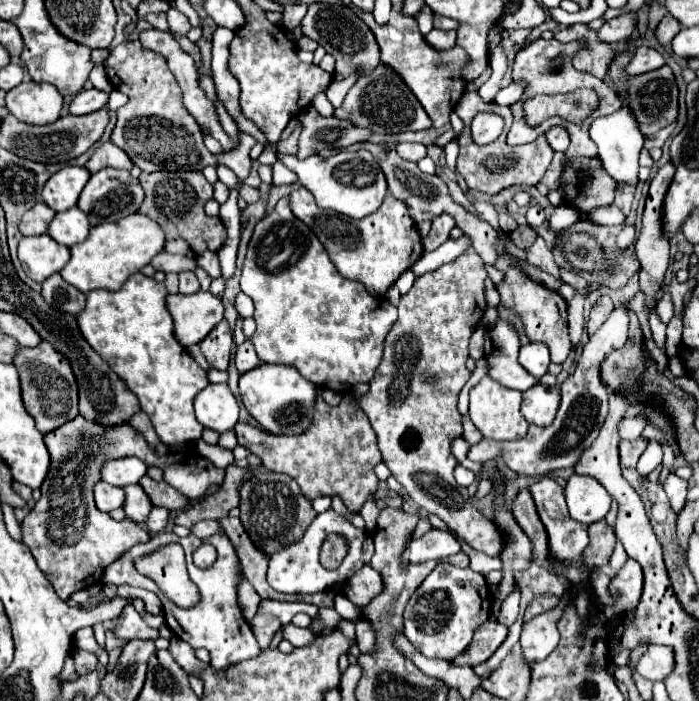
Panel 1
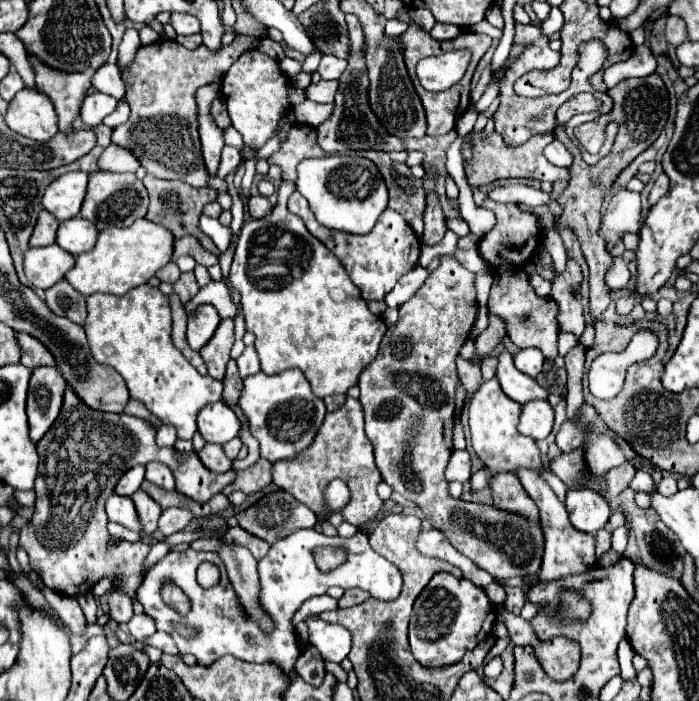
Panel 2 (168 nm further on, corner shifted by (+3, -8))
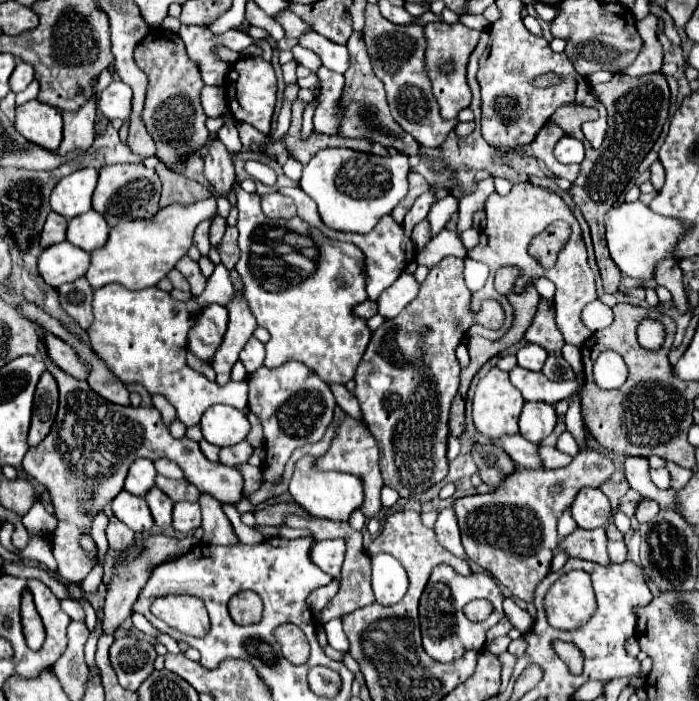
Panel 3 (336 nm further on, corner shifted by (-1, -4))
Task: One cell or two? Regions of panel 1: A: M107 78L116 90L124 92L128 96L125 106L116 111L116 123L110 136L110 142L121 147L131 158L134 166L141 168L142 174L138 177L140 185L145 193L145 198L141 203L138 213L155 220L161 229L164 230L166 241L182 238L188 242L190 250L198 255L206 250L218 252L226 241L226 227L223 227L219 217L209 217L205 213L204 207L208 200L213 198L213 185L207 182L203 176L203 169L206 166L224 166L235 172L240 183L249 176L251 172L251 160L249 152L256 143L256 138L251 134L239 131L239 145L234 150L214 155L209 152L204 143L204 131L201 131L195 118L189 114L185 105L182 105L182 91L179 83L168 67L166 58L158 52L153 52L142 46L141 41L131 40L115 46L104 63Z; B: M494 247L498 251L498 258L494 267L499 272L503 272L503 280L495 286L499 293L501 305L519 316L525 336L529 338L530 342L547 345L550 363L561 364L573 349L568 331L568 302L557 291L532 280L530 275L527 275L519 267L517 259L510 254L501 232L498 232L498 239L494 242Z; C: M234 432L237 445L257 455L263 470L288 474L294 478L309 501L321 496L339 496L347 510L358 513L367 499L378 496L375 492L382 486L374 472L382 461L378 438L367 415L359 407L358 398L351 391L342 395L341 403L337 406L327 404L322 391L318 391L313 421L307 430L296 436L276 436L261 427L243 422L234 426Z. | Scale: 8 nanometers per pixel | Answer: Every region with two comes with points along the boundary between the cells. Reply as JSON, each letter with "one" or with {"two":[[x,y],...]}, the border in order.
{"A":{"two":[[201,171],[160,169],[143,172]]},"B":"one","C":"one"}

